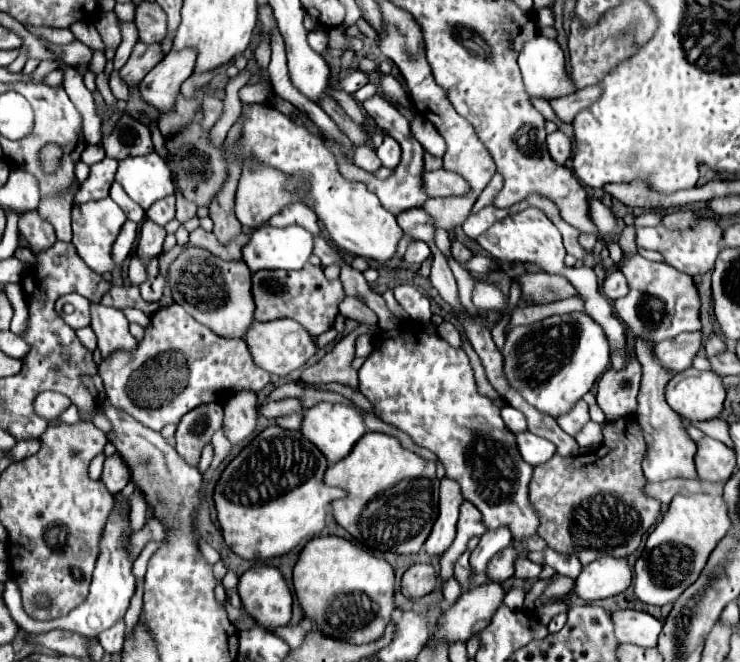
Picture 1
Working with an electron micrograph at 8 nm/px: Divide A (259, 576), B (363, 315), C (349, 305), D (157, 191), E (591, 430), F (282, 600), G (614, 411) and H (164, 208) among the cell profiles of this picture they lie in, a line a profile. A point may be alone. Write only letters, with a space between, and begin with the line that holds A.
A F
B C
D
E
G
H

